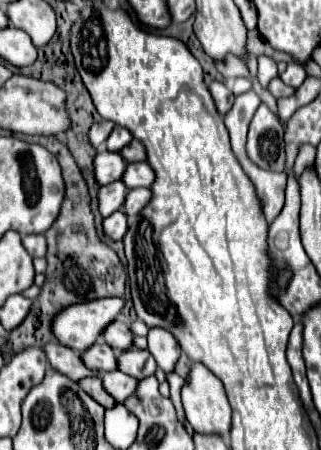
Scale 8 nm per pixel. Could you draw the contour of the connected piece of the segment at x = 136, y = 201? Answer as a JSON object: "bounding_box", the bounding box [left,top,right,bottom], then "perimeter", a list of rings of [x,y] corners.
{"bounding_box":[125,188,149,216],"perimeter":[[[135,188],[135,190],[129,190],[127,198],[125,198],[125,212],[127,216],[137,216],[141,214],[141,208],[145,208],[145,204],[149,202],[149,188]]]}

